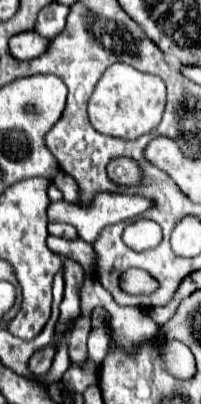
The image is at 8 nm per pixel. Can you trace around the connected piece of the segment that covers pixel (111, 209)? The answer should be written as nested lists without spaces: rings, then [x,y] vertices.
[[[100,192],[94,196],[94,200],[86,206],[80,206],[80,204],[70,204],[70,202],[64,202],[60,200],[52,202],[48,206],[48,220],[50,222],[68,222],[72,224],[76,230],[78,230],[78,236],[86,242],[94,242],[100,234],[100,230],[108,224],[118,224],[118,222],[126,222],[126,220],[132,220],[134,216],[140,216],[144,214],[146,210],[152,208],[152,200],[150,198],[144,198],[140,194],[112,194],[112,192]]]

